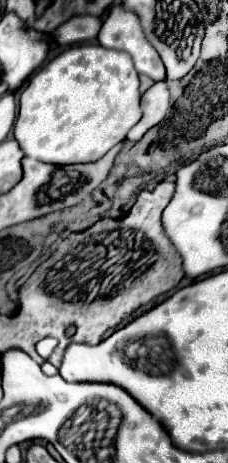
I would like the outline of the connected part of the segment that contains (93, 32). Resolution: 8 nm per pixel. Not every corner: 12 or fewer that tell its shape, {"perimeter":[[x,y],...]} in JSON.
{"perimeter":[[72,16],[54,32],[60,46],[94,40],[100,16]]}

